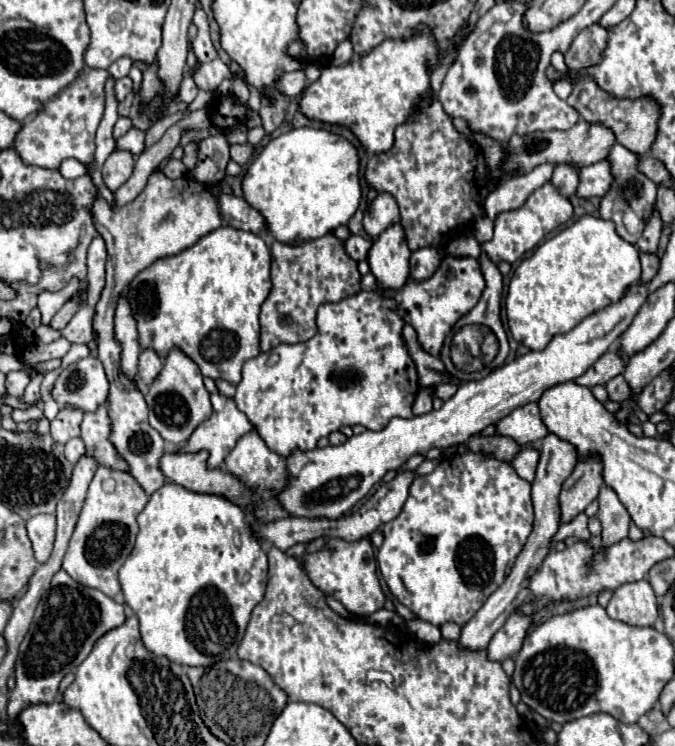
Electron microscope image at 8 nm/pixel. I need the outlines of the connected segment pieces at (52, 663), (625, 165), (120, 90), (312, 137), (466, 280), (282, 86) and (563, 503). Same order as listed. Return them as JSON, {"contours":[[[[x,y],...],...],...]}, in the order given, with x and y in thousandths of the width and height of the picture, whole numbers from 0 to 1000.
{"contours":[[[[95,764],[77,775],[74,791],[62,799],[41,850],[36,853],[21,893],[24,920],[12,930],[9,965],[21,979],[30,979],[27,960],[36,949],[50,944],[77,944],[86,933],[89,912],[127,885],[139,861],[160,845],[184,836],[184,812],[172,810],[148,791],[127,788],[110,780]]],[[[910,193],[904,198],[904,206],[901,206],[901,220],[907,225],[907,252],[892,263],[889,268],[889,290],[895,295],[907,295],[913,300],[913,311],[927,322],[927,324],[942,324],[942,316],[933,314],[933,308],[927,306],[927,290],[933,287],[933,282],[939,284],[939,290],[945,292],[948,298],[948,308],[960,300],[960,295],[966,292],[966,284],[969,284],[969,273],[972,273],[972,255],[975,249],[960,241],[948,228],[945,228],[945,217],[948,217],[948,209],[939,206],[939,204],[930,204],[930,198],[924,198],[921,193]]],[[[181,105],[169,113],[169,121],[172,121],[172,134],[181,137],[187,131],[187,126],[196,121],[196,107],[193,105]]],[[[441,172],[421,177],[412,185],[403,185],[379,209],[379,214],[367,220],[359,236],[359,257],[364,271],[391,290],[394,306],[406,316],[406,322],[418,327],[468,322],[486,311],[495,311],[501,303],[516,300],[533,273],[527,198],[507,182],[498,182],[483,174]]],[[[661,343],[637,375],[628,378],[604,375],[593,389],[560,386],[563,394],[584,399],[596,416],[604,416],[601,432],[616,440],[625,466],[640,477],[652,475],[655,458],[664,450],[667,437],[673,437],[684,421],[696,418],[705,410],[705,405],[714,397],[714,389],[717,389],[717,370],[708,349],[673,343]]],[[[439,94],[439,97],[421,97],[415,107],[409,107],[406,121],[436,131],[450,121],[450,115],[453,115],[453,99],[447,94]]],[[[859,617],[850,633],[836,643],[827,665],[830,700],[847,700],[859,686],[865,686],[868,678],[883,670],[892,649],[889,622],[883,622],[883,617]]]]}

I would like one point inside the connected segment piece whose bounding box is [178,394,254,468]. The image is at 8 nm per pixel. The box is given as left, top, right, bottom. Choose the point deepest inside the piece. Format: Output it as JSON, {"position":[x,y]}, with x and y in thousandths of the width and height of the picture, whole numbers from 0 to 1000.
{"position":[324,580]}

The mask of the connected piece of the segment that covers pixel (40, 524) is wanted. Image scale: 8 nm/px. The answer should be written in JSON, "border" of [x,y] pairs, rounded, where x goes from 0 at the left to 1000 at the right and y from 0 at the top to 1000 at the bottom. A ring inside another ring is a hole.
{"border":[[[56,689],[39,700],[39,708],[41,708],[41,718],[50,732],[56,753],[68,753],[77,740],[77,729],[83,718],[83,692]]]}

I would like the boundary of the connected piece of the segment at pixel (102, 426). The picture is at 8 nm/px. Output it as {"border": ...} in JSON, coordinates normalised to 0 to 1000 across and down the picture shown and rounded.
{"border":[[[148,544],[142,552],[127,552],[119,568],[121,590],[127,595],[127,606],[145,619],[145,625],[172,627],[178,633],[190,633],[190,619],[172,606],[163,587],[163,558],[160,547]]]}

